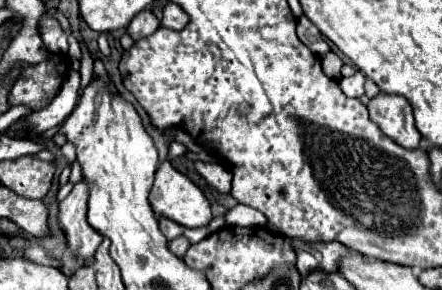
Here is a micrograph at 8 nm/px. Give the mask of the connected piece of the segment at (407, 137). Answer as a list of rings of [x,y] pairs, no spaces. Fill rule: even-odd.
[[[379,93],[369,101],[367,107],[371,121],[377,123],[387,137],[391,137],[395,143],[407,149],[419,147],[421,135],[415,129],[413,109],[409,107],[409,101],[405,97]]]

